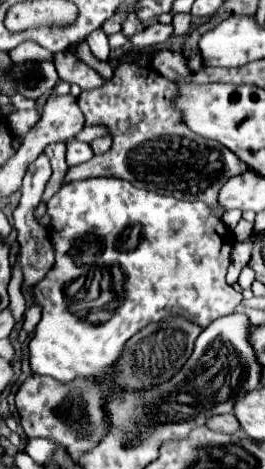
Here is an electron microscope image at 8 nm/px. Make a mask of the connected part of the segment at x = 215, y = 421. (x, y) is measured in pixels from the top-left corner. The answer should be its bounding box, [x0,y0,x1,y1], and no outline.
[207,414,239,434]

